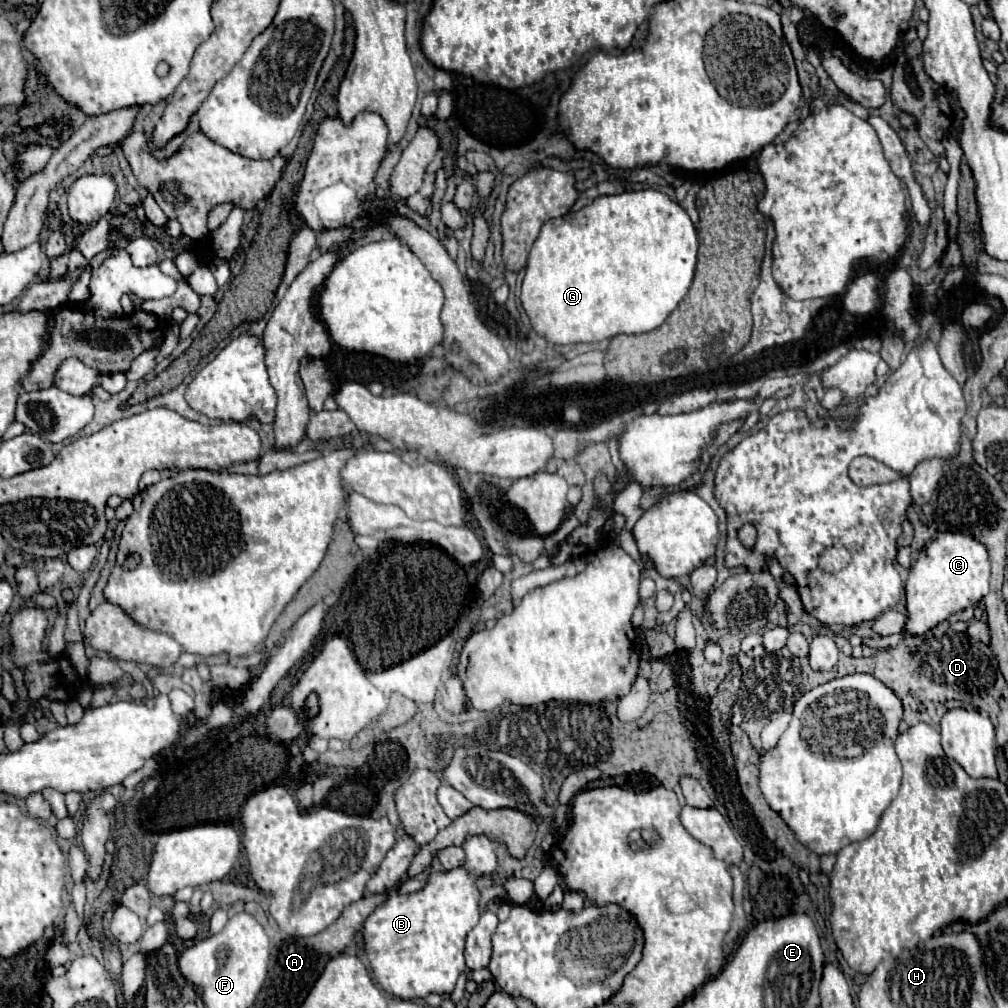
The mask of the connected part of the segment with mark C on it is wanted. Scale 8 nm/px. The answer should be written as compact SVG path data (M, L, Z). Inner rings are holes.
M940 532L922 548L916 564L906 580L906 609L908 618L904 630L908 634L926 634L940 620L948 620L954 612L968 608L971 598L982 598L988 594L990 582L990 560L988 550L982 542L976 542L970 534Z

